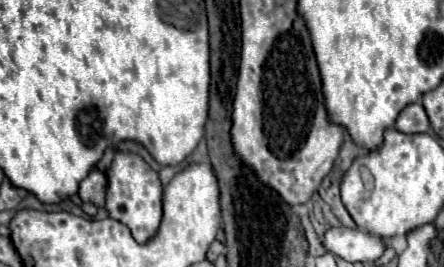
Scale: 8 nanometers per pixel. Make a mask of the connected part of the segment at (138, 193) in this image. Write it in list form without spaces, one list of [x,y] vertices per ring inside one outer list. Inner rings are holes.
[[[116,151],[110,169],[106,171],[106,201],[108,215],[124,223],[138,243],[150,241],[162,221],[162,183],[158,173],[146,165],[146,161],[134,153]]]

